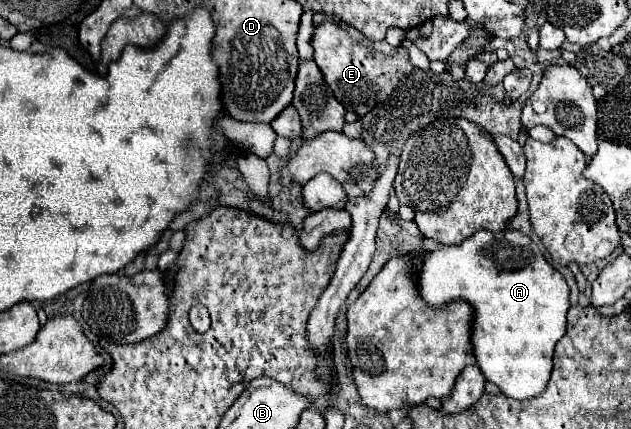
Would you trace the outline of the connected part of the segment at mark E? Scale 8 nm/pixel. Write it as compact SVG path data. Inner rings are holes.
M325 21L315 27L315 33L311 37L311 47L315 51L313 61L319 65L325 83L335 93L335 99L347 111L355 111L359 117L371 111L379 101L389 99L397 83L413 71L413 65L409 63L409 55L403 47L399 47L395 55L377 53L361 43L351 41L347 31L331 21Z

